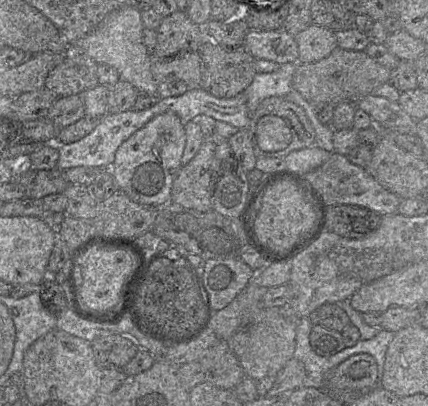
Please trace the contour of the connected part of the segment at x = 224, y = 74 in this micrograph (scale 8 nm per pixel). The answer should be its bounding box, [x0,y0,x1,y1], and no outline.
[199,39,257,98]

